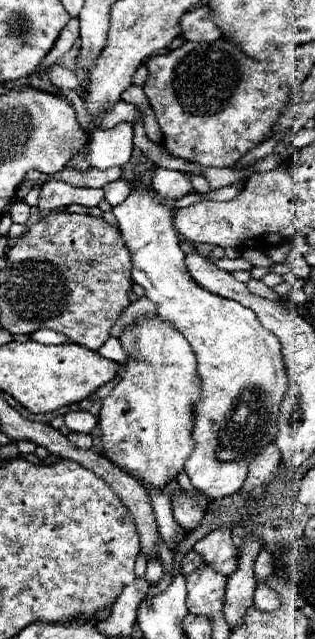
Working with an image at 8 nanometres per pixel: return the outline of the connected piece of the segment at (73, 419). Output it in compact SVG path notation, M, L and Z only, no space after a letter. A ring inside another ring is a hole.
M69 412L69 414L65 414L65 426L71 432L91 434L91 430L97 426L97 418L89 412Z

